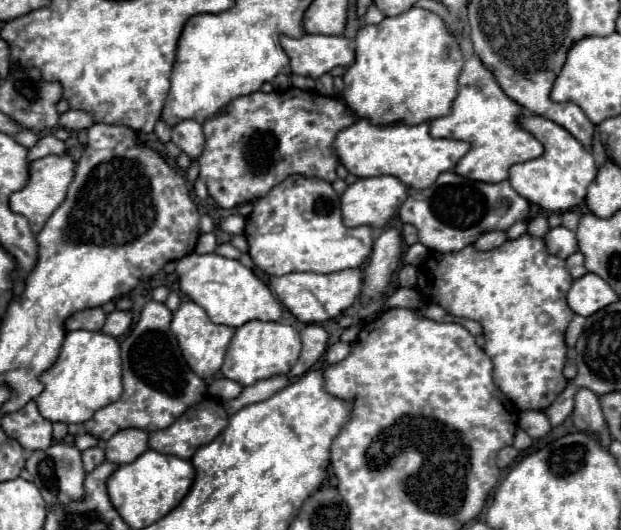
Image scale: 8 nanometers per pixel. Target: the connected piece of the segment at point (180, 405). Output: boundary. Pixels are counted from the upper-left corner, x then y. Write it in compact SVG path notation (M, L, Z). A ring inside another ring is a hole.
M150 300L142 308L140 320L120 342L124 394L120 400L100 408L88 422L84 422L84 432L110 440L116 432L126 428L140 428L146 432L162 430L180 418L188 408L204 400L208 386L184 362L176 336L170 332L170 322L172 312L164 304Z

